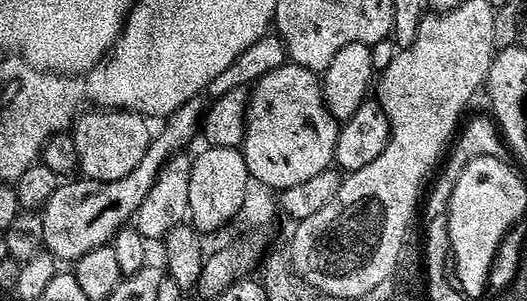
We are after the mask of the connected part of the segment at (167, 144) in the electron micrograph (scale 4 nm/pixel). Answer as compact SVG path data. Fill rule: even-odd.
M268 34L257 38L253 46L249 46L209 86L205 86L198 96L189 98L189 102L181 105L176 112L171 113L162 121L163 129L156 131L151 138L151 144L141 157L141 162L125 174L125 178L116 180L89 180L86 178L68 179L53 190L52 197L43 205L41 215L44 222L43 248L55 257L56 261L74 262L81 254L89 254L89 250L97 250L97 246L111 244L119 229L124 227L134 217L135 211L145 202L145 194L153 190L153 182L171 156L178 156L194 136L201 132L203 116L211 107L212 100L221 98L221 94L229 94L229 90L254 85L269 70L277 70L282 64L288 63L287 47L278 34Z

